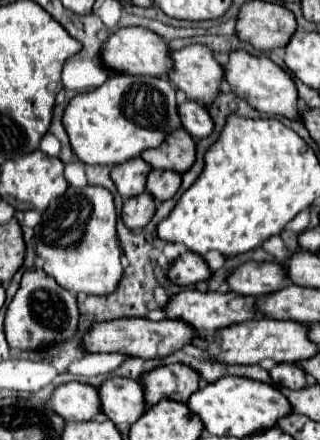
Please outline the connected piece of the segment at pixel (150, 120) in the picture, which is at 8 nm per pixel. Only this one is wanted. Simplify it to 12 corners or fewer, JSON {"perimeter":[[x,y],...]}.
{"perimeter":[[115,73],[63,125],[83,163],[159,147],[181,117],[171,81]]}

